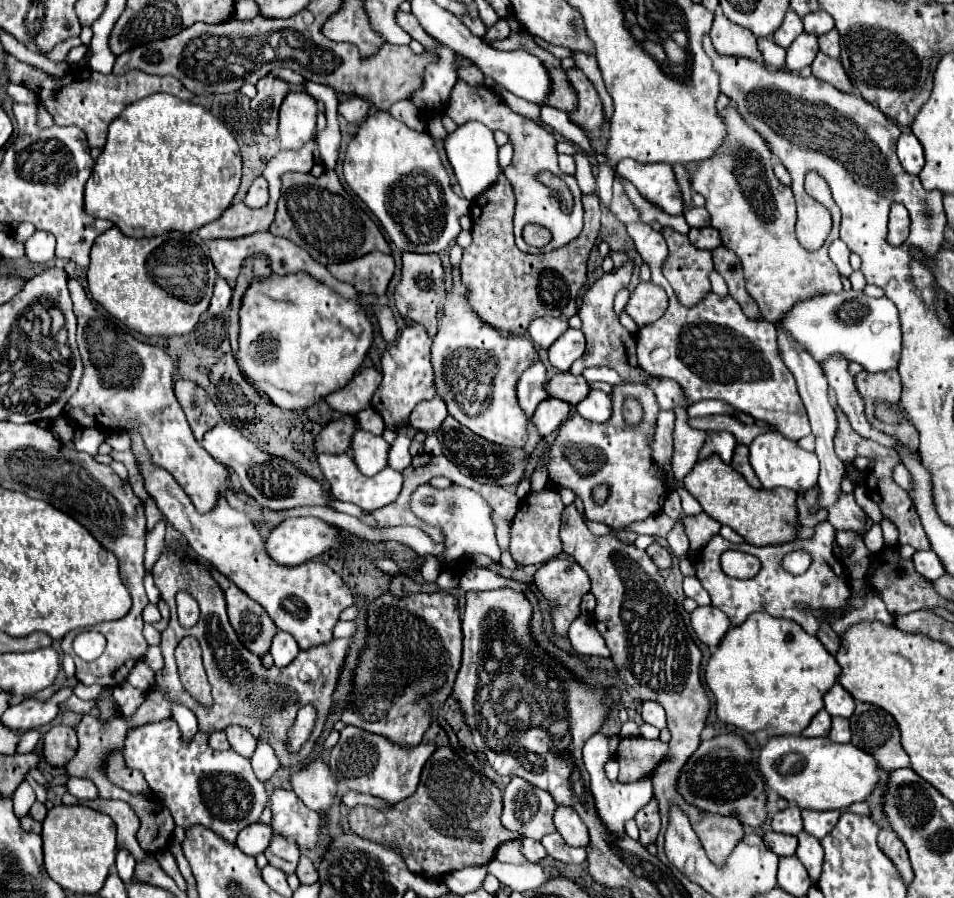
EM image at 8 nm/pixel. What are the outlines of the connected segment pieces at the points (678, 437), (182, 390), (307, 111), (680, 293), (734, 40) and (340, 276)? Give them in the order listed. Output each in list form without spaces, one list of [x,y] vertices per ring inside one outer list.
[[[684,408],[674,409],[676,420],[674,427],[674,477],[678,484],[682,484],[682,480],[686,474],[690,472],[694,466],[694,460],[698,460],[698,454],[708,438],[708,432],[702,430],[694,430],[686,424],[686,410]]]
[[[178,380],[176,386],[174,386],[174,392],[176,392],[176,398],[178,398],[180,406],[186,412],[186,418],[190,422],[194,438],[200,442],[204,432],[214,428],[216,422],[220,420],[220,414],[218,414],[216,406],[208,398],[208,394],[194,382]]]
[[[288,92],[280,106],[280,148],[298,150],[316,132],[316,100],[306,92]]]
[[[664,230],[664,240],[668,244],[668,260],[662,268],[666,280],[670,282],[670,286],[674,288],[678,300],[686,306],[690,304],[698,304],[698,300],[704,300],[706,294],[710,294],[710,272],[714,270],[712,264],[712,254],[708,250],[700,250],[696,248],[686,234],[680,234],[676,230]]]
[[[716,14],[710,38],[714,48],[722,56],[736,56],[736,58],[750,58],[754,62],[760,62],[762,66],[768,66],[762,62],[762,52],[758,52],[758,42],[750,34],[750,30],[730,22],[724,14]]]
[[[370,252],[362,258],[330,264],[326,268],[330,270],[330,274],[336,280],[352,284],[360,294],[384,296],[392,276],[394,276],[396,264],[394,264],[394,258],[388,254]]]

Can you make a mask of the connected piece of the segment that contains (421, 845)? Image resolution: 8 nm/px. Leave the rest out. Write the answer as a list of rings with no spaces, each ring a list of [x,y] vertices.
[[[442,746],[424,764],[418,790],[412,796],[384,812],[370,806],[356,806],[348,820],[354,834],[402,852],[410,872],[440,878],[452,870],[488,864],[502,842],[518,838],[518,832],[502,826],[500,812],[502,792],[484,774]]]

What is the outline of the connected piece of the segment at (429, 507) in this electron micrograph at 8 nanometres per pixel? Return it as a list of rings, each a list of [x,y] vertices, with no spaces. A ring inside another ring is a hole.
[[[430,484],[418,486],[416,492],[412,494],[412,512],[426,520],[428,524],[440,526],[444,530],[446,536],[446,556],[440,558],[442,566],[456,566],[456,562],[470,558],[472,552],[482,552],[486,556],[490,556],[494,562],[500,562],[500,548],[496,544],[496,536],[494,536],[494,524],[490,520],[490,506],[482,500],[480,494],[462,488],[462,486],[452,486],[448,490],[438,490],[432,488]],[[426,498],[438,498],[432,504],[426,504]],[[454,504],[454,512],[448,510],[448,506]]]

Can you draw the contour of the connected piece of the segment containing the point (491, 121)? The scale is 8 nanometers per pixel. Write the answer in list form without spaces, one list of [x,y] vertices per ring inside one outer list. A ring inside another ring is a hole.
[[[458,80],[452,94],[450,94],[450,100],[448,100],[448,106],[444,110],[458,126],[468,122],[468,120],[480,120],[482,124],[486,124],[490,130],[502,130],[510,136],[510,142],[514,144],[514,158],[512,158],[512,164],[504,170],[504,176],[510,180],[512,188],[514,188],[514,194],[516,194],[516,214],[514,214],[514,234],[516,234],[516,246],[526,252],[526,254],[540,254],[540,252],[548,252],[548,250],[554,250],[558,246],[564,246],[568,242],[572,242],[578,232],[582,230],[582,216],[584,216],[584,208],[582,208],[582,192],[578,188],[578,182],[574,176],[568,176],[568,174],[562,174],[560,168],[558,168],[558,160],[556,160],[556,150],[554,150],[554,136],[550,132],[546,132],[542,126],[538,126],[536,122],[512,112],[508,108],[508,104],[496,96],[490,88],[486,86],[480,86],[480,88],[474,88],[474,86],[468,86],[466,82]],[[542,170],[550,170],[554,174],[558,174],[566,184],[568,188],[572,190],[574,194],[574,210],[570,214],[564,214],[562,208],[560,208],[560,194],[556,190],[550,190],[548,186],[544,186],[540,180],[536,180],[538,172]],[[526,224],[540,224],[544,228],[548,228],[552,232],[552,242],[546,244],[544,248],[532,248],[524,242],[522,238],[522,228]]]

